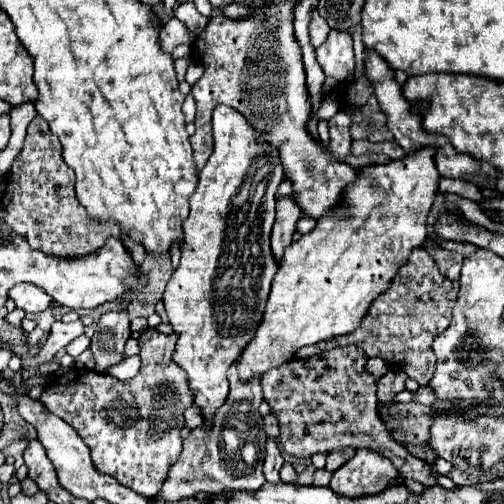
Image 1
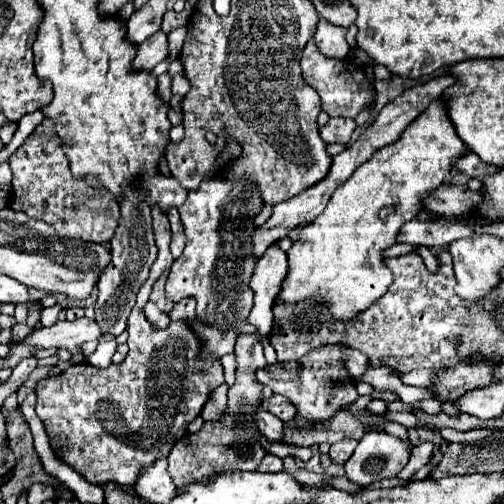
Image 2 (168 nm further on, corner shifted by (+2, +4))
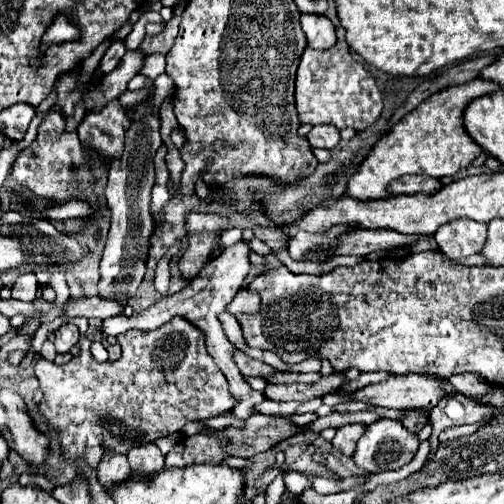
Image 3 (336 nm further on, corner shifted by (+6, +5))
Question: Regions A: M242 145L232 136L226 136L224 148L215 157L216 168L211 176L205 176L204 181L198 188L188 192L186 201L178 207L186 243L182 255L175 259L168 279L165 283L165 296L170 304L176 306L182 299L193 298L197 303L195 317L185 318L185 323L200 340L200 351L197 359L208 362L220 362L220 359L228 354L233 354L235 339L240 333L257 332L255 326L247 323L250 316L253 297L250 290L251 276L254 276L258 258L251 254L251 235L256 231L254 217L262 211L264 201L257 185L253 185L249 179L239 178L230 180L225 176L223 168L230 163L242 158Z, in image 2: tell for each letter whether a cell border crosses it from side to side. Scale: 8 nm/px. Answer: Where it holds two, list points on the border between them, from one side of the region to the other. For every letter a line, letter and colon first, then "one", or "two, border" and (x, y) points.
A: one

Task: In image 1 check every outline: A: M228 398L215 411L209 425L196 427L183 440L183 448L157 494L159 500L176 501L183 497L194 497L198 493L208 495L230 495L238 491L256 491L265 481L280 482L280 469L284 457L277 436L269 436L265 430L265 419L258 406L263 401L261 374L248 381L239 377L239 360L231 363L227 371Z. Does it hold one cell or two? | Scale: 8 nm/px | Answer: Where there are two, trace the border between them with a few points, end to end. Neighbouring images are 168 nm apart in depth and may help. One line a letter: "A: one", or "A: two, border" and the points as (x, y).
A: two, border (269, 436), (264, 444), (262, 464), (262, 473), (266, 480)

